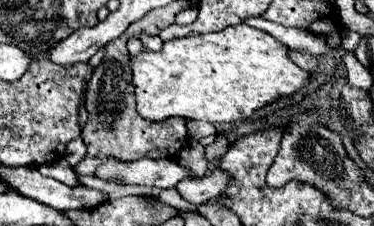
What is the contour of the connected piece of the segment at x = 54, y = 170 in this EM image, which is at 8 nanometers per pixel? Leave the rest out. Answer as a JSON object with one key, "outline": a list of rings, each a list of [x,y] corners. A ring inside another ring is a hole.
{"outline":[[[62,158],[62,160],[54,162],[54,164],[40,166],[40,168],[38,168],[38,172],[40,172],[42,176],[56,178],[58,182],[64,182],[64,184],[68,184],[68,186],[80,186],[80,184],[78,184],[78,180],[76,180],[76,176],[74,176],[74,170],[72,170],[72,166],[68,164],[68,160],[66,160],[66,158]]]}

